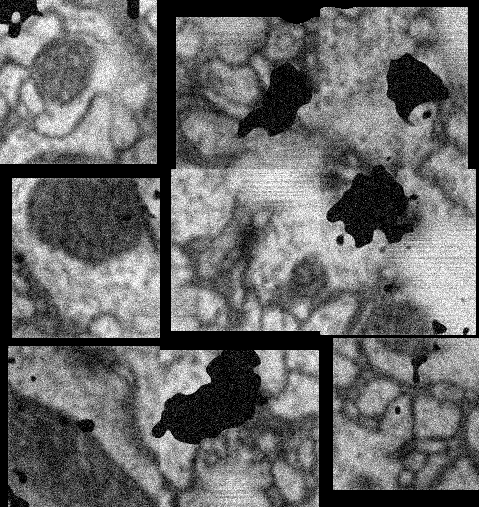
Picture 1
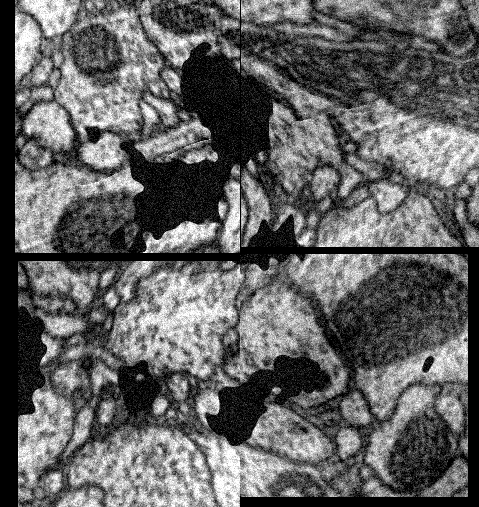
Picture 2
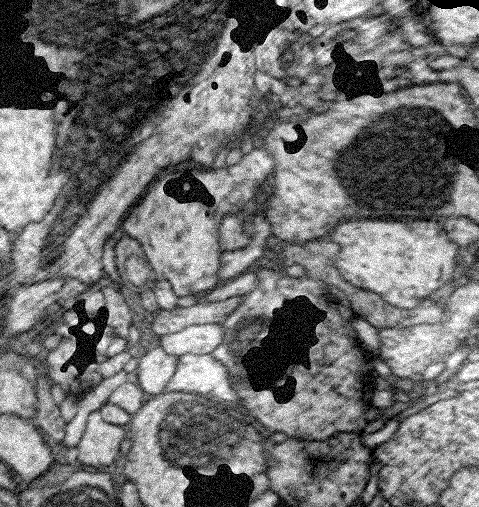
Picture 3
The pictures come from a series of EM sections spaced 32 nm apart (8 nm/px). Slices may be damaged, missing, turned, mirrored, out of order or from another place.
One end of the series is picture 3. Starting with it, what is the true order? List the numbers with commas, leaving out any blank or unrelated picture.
3, 1, 2

